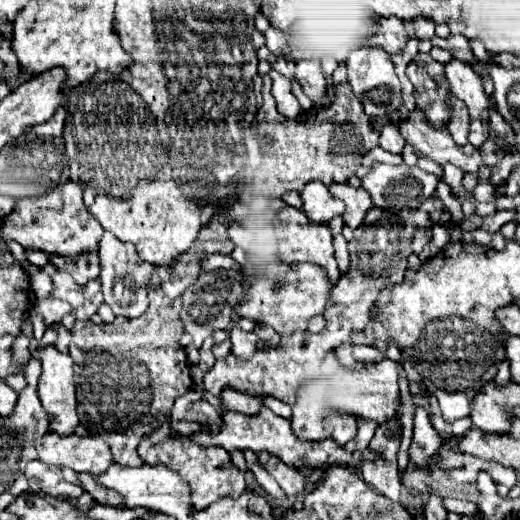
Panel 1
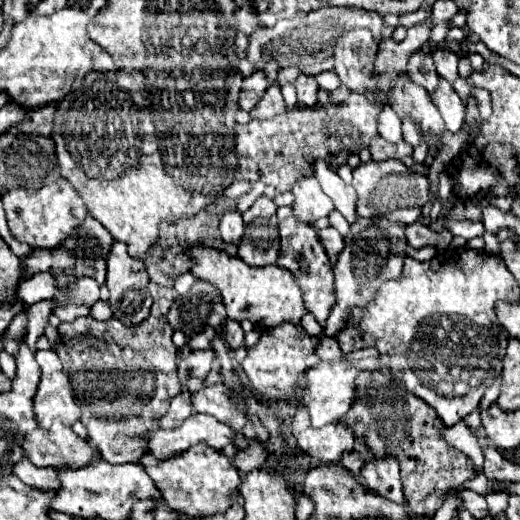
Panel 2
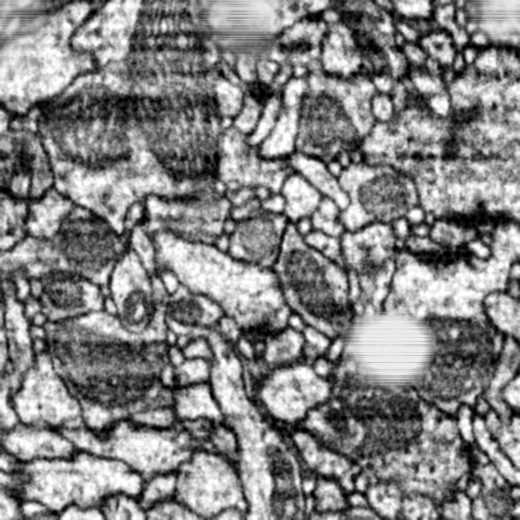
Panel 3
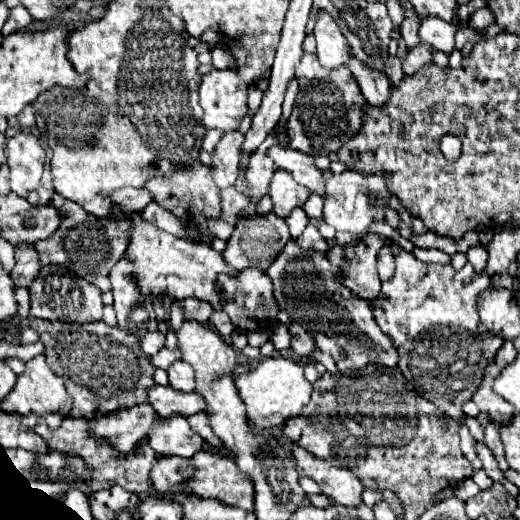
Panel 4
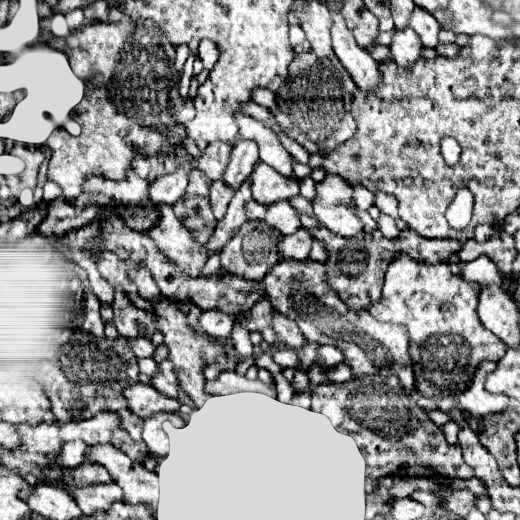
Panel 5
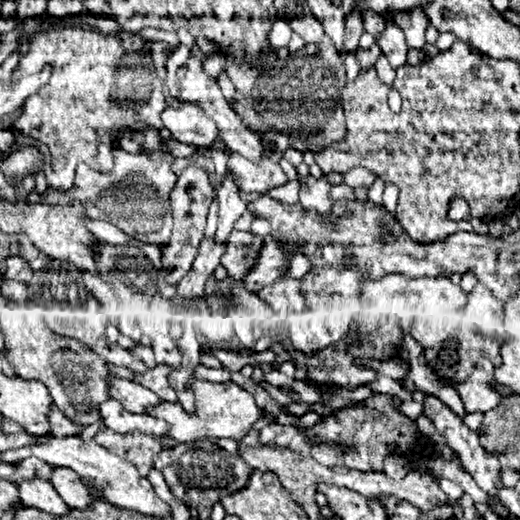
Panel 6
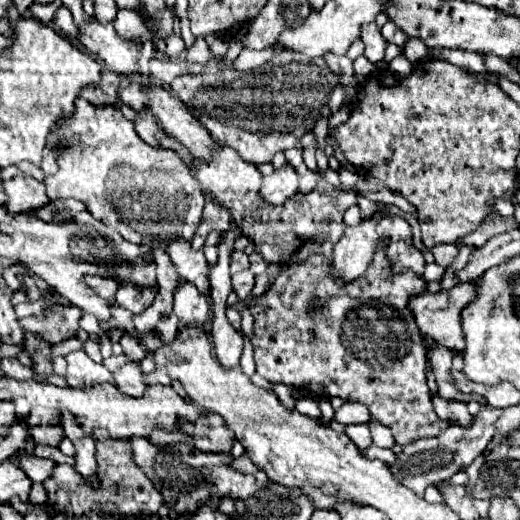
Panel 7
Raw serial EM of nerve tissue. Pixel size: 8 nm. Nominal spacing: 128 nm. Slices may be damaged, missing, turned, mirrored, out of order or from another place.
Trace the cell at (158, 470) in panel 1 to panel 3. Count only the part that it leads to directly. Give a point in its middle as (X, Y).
(86, 482)

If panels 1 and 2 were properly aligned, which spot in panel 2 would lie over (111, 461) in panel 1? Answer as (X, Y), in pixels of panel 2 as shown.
(111, 461)

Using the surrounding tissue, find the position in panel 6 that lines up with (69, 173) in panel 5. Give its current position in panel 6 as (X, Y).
(66, 173)

